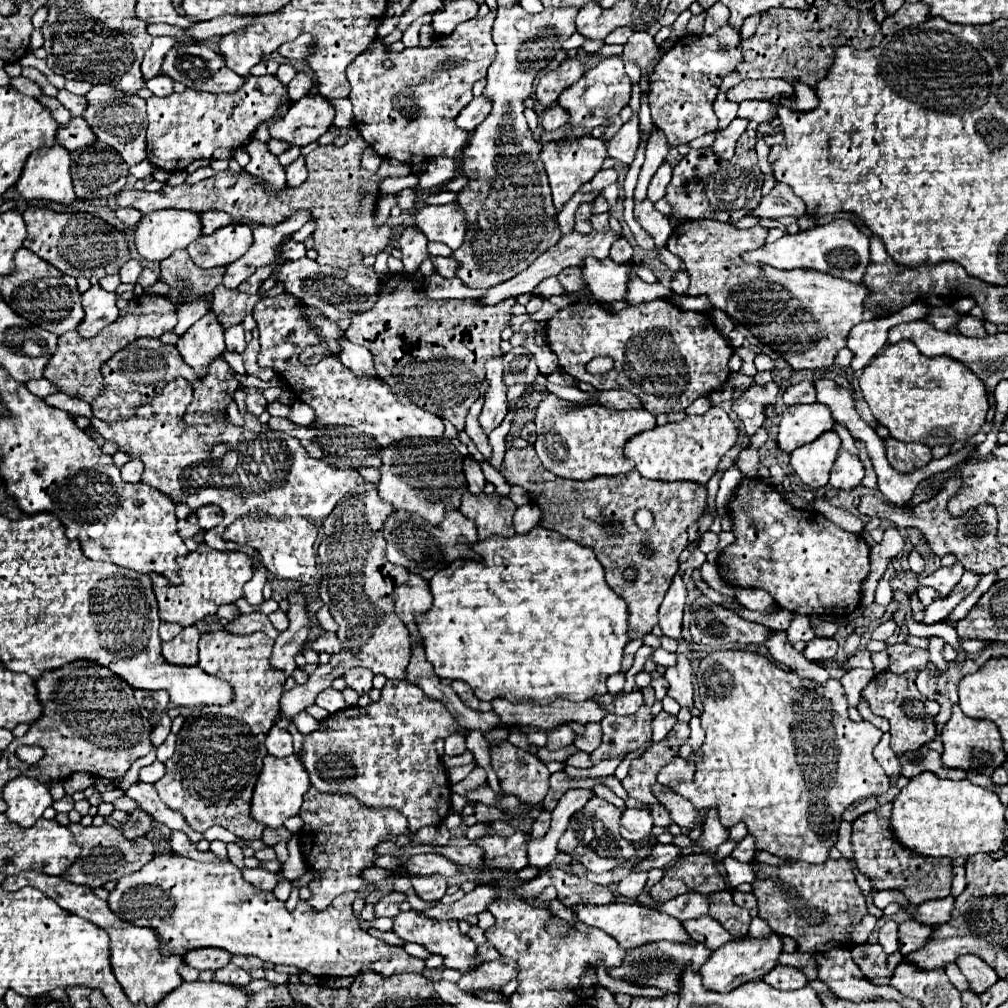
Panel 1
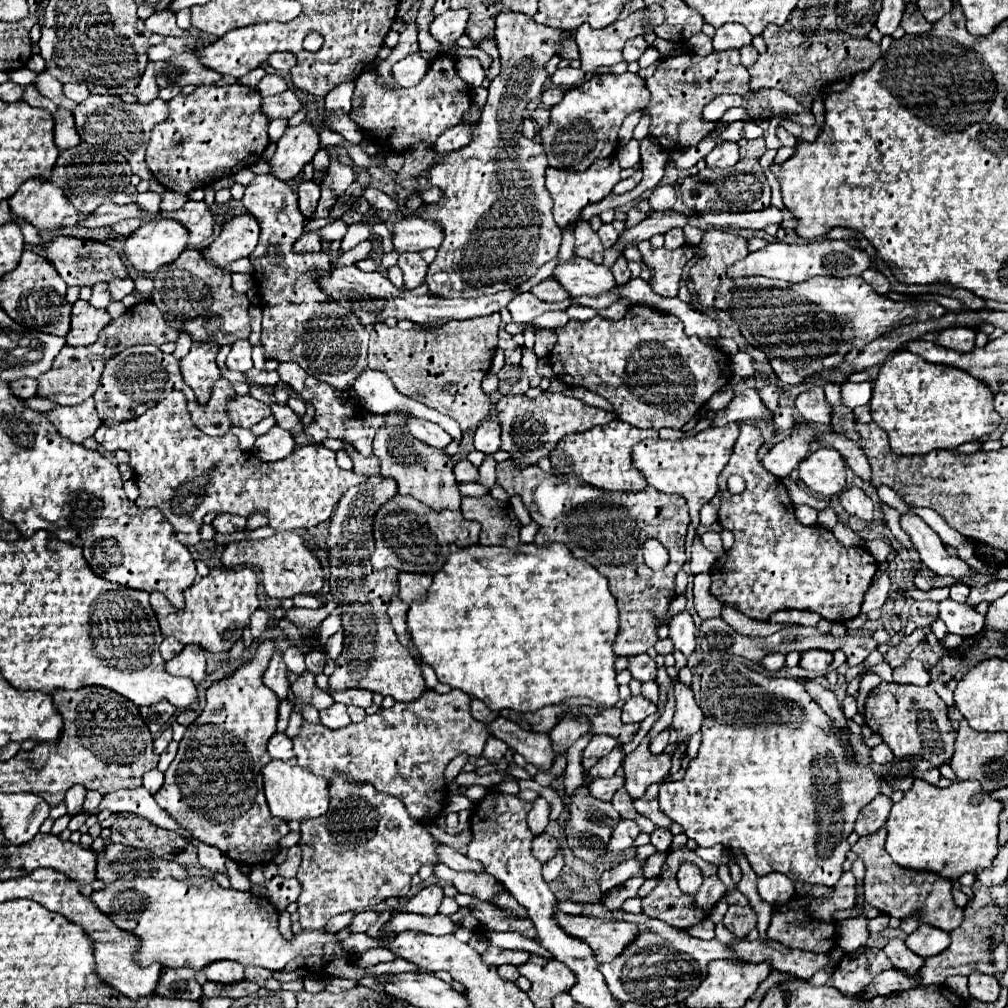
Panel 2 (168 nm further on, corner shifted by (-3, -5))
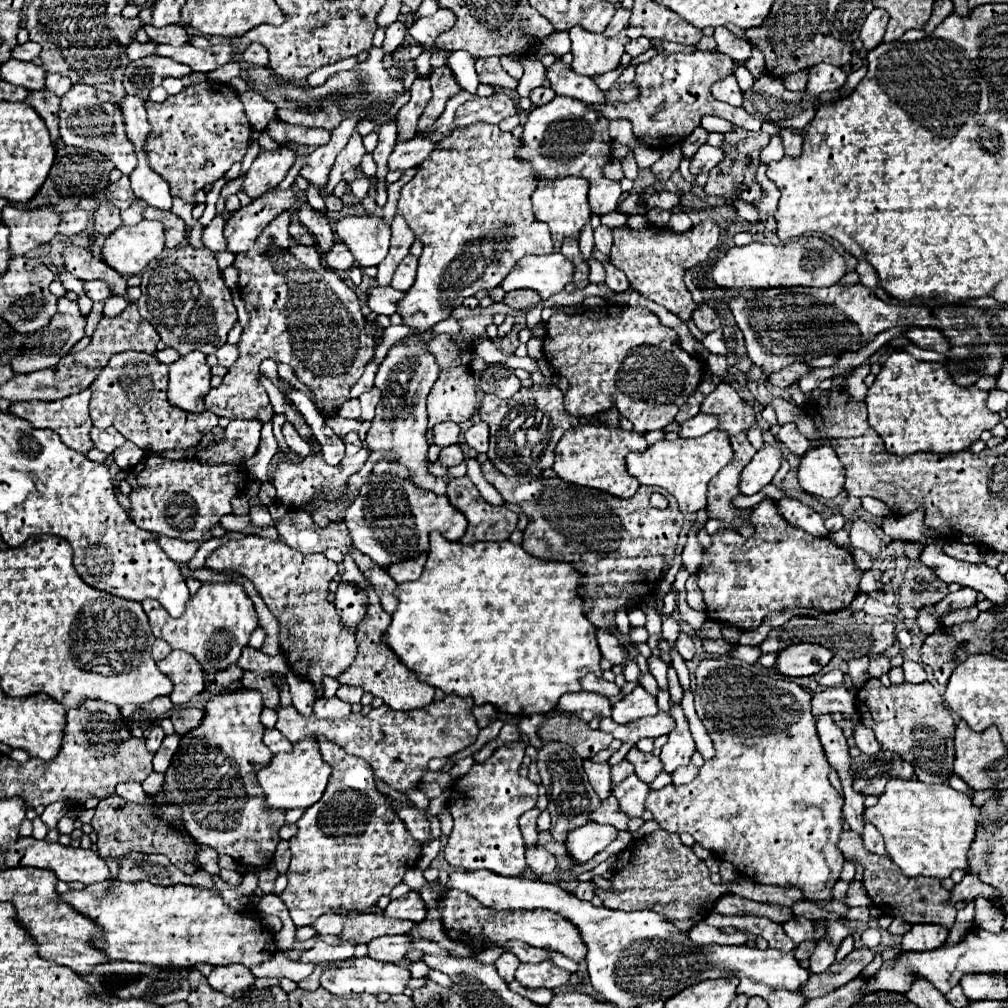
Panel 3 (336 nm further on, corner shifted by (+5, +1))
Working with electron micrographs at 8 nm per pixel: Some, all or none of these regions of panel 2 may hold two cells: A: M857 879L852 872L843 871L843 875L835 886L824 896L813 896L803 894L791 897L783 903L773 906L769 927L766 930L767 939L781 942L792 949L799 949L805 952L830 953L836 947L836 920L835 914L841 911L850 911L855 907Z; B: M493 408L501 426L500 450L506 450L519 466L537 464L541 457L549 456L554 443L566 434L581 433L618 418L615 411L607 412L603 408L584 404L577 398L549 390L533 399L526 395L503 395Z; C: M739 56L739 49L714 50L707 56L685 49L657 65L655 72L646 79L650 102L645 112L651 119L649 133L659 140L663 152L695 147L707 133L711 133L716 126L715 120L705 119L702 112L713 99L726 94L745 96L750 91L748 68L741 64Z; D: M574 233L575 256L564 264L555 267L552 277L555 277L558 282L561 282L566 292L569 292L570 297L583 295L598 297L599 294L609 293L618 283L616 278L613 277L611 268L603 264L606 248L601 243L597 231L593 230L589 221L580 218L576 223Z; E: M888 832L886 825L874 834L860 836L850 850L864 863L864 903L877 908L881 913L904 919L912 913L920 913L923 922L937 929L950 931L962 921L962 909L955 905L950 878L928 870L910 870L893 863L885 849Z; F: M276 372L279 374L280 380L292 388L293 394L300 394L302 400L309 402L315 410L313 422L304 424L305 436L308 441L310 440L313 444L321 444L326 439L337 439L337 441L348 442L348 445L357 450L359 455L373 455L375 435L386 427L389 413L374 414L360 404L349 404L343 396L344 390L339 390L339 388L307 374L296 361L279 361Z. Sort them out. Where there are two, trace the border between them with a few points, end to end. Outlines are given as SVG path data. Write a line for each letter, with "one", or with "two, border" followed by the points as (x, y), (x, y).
A: one
B: one
C: one
D: two, border (575, 255), (588, 257), (597, 263), (602, 263)
E: one
F: one

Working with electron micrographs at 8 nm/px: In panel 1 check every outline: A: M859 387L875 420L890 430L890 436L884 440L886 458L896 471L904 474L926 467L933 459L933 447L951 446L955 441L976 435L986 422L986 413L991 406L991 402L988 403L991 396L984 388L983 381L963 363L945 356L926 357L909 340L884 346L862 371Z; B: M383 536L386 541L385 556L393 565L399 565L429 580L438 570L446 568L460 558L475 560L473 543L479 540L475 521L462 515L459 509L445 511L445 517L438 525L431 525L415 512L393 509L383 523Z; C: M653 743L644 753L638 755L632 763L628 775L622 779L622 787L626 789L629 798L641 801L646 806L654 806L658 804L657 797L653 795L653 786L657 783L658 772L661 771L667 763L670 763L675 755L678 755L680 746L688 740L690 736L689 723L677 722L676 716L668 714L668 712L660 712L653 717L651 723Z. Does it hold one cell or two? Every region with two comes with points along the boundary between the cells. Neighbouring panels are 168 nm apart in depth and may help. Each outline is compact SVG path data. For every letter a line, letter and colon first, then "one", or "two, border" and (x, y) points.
A: two, border (890, 436), (904, 442), (920, 441), (931, 448)
B: one
C: two, border (677, 722), (661, 740), (653, 742)

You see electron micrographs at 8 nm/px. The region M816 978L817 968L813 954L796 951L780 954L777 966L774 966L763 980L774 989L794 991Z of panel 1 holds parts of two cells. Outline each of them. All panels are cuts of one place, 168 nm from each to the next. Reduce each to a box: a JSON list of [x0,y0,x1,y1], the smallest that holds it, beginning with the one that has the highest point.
[[777,953,817,982],[763,965,808,991]]

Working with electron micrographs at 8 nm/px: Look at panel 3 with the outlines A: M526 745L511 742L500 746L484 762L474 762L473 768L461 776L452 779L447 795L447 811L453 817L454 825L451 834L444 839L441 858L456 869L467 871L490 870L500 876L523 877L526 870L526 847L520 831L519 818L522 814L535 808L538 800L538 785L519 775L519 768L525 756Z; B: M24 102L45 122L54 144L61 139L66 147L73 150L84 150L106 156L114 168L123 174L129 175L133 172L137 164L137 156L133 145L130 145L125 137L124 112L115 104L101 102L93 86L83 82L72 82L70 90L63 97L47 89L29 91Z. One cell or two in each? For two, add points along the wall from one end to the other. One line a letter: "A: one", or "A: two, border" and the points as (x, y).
A: one
B: two, border (61, 97), (57, 112), (60, 138)

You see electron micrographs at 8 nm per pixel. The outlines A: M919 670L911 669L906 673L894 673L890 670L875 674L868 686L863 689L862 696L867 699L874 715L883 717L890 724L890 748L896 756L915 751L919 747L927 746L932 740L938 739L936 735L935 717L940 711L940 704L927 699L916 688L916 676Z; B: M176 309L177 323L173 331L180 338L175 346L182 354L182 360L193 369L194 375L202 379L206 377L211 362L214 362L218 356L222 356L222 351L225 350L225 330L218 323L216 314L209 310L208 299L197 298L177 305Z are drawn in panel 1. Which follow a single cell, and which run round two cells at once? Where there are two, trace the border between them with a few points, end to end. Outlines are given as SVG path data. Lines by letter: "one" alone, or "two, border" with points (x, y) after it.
A: one
B: two, border (208, 309), (194, 323), (180, 337)

